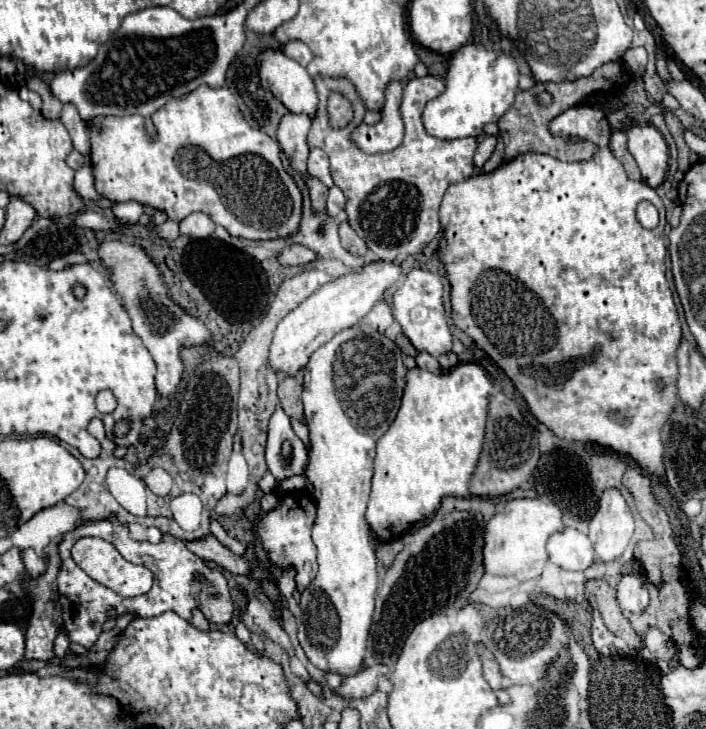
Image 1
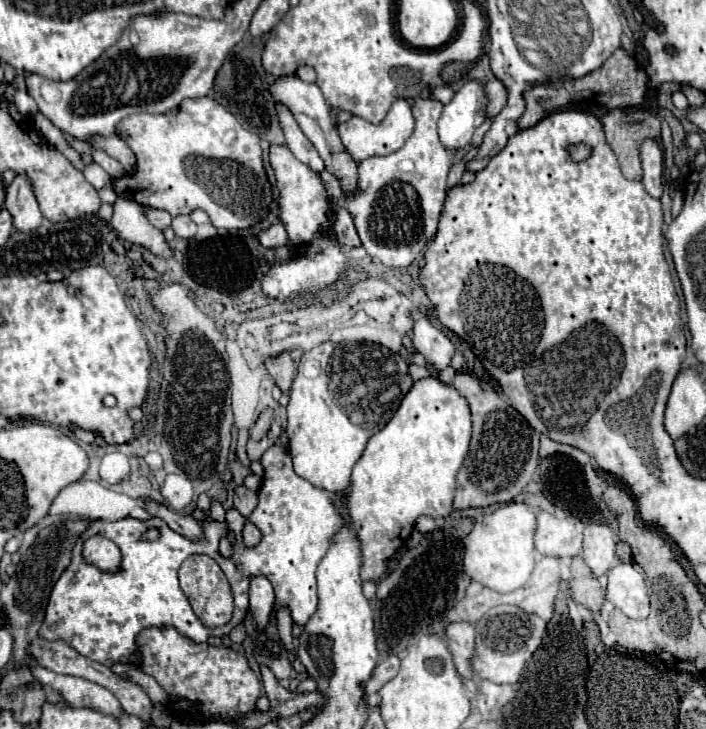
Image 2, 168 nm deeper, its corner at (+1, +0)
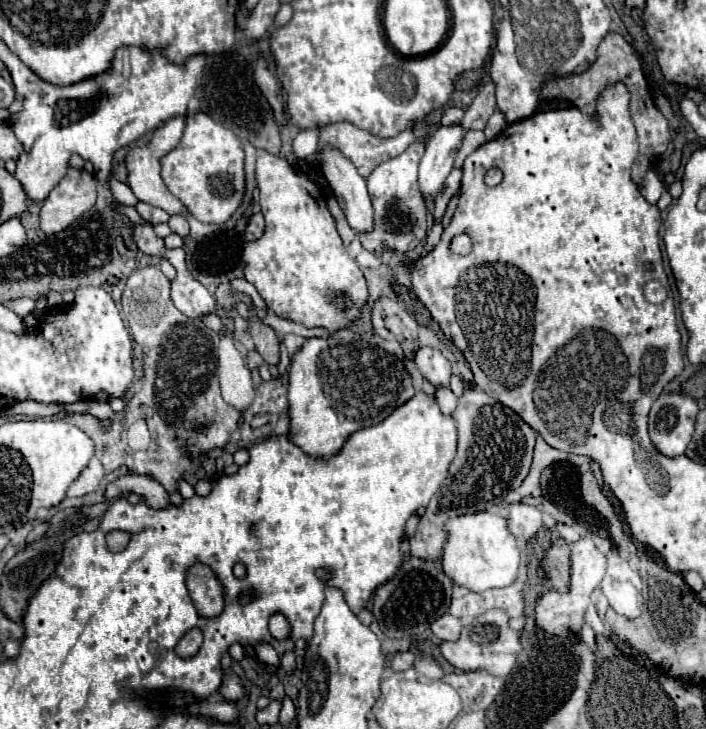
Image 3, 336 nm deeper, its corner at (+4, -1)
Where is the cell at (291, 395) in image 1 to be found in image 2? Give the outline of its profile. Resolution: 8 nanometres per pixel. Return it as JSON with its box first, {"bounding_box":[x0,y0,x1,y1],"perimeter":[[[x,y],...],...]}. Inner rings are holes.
{"bounding_box":[265,352,297,392],"perimeter":[[[283,352],[283,354],[279,354],[279,356],[267,358],[267,360],[265,360],[265,366],[267,366],[269,374],[273,376],[275,384],[281,388],[281,392],[289,392],[289,386],[291,386],[291,382],[293,382],[295,368],[297,368],[297,364],[295,364],[293,358],[289,356],[289,352]]]}

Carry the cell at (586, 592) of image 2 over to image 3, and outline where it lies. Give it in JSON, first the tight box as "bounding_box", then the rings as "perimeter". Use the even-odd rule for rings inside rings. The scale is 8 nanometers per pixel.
{"bounding_box":[542,539,570,593],"perimeter":[[[556,539],[552,543],[552,547],[548,549],[544,561],[542,561],[542,567],[548,575],[548,581],[550,585],[564,593],[568,591],[570,587],[570,547],[562,541],[562,539]]]}

